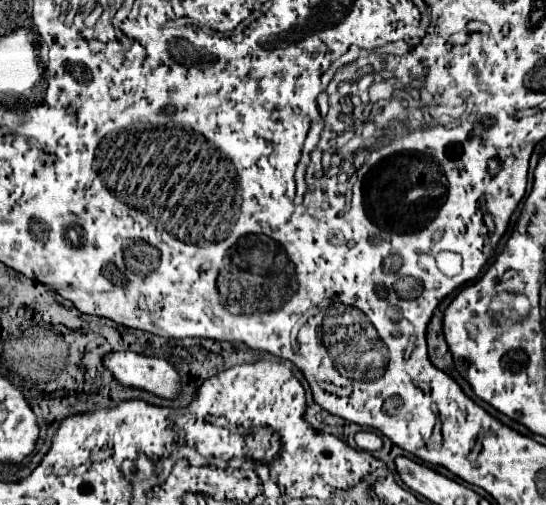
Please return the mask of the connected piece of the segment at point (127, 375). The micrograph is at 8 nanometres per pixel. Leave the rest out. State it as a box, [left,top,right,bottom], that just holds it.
[102,351,182,399]

